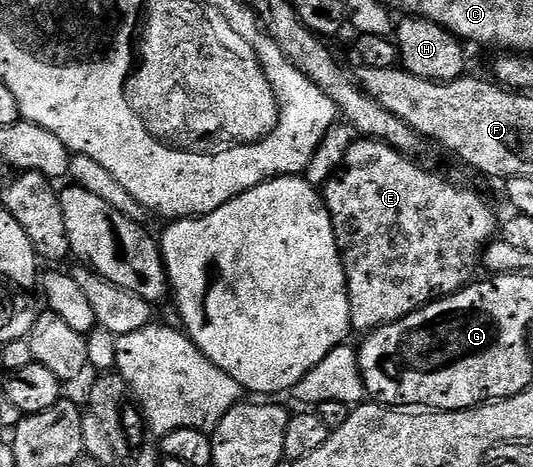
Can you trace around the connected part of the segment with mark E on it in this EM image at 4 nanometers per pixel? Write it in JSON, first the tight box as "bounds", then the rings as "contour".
{"bounds":[324,138,500,334],"contour":[[[369,138],[355,139],[355,144],[342,156],[342,165],[338,168],[338,173],[327,182],[324,187],[324,199],[328,206],[328,214],[332,218],[332,230],[336,234],[336,242],[340,250],[340,258],[344,266],[344,274],[348,282],[348,302],[350,303],[350,326],[355,333],[369,334],[378,328],[388,326],[416,310],[420,310],[425,304],[431,304],[443,296],[450,296],[454,292],[459,292],[467,284],[475,279],[474,267],[477,269],[480,264],[480,253],[491,240],[495,239],[500,228],[500,216],[494,213],[494,208],[477,192],[474,188],[461,188],[458,184],[453,184],[446,176],[441,176],[438,172],[433,172],[430,168],[425,168],[422,164],[417,164],[417,159],[398,152],[392,146],[388,146],[379,140]]]}

